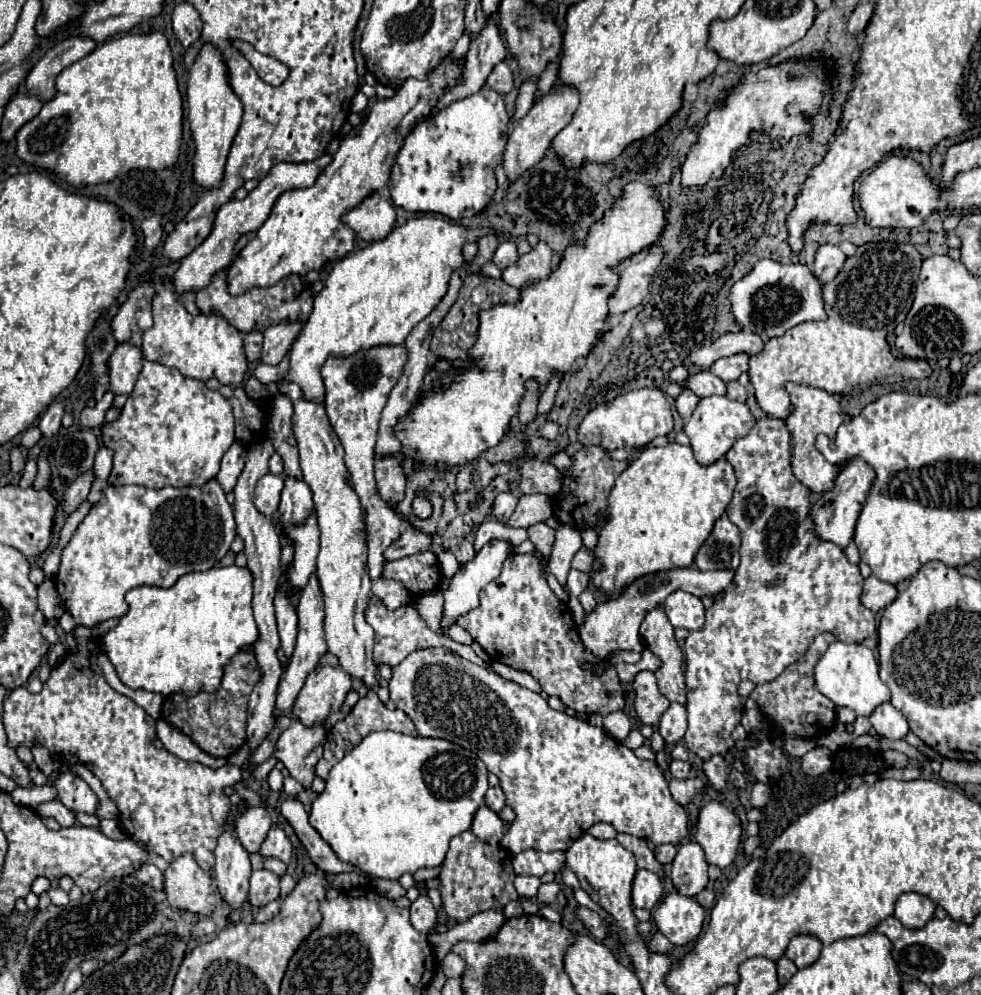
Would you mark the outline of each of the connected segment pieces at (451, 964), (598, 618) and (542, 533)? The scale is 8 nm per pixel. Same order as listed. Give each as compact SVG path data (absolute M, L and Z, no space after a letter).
M448 952L446 958L440 962L440 968L442 968L442 972L446 974L446 978L456 978L456 976L462 976L462 974L464 974L466 962L464 962L460 956Z
M674 568L674 570L664 570L664 572L654 572L654 574L646 574L638 580L634 580L630 586L626 586L626 590L608 602L596 604L596 608L592 612L586 614L584 622L578 626L580 638L584 648L598 660L598 664L586 662L586 672L592 672L594 676L602 676L606 670L606 662L610 662L610 658L616 652L622 650L636 650L642 652L644 650L644 640L640 638L640 622L644 620L644 614L648 610L652 610L654 606L662 606L664 598L676 590L684 590L688 594L694 594L698 598L704 596L718 596L724 594L724 590L728 590L728 586L732 586L734 582L734 570L696 570L696 568Z
M536 524L536 526L530 526L528 528L528 536L530 536L530 542L536 544L538 552L548 556L550 550L552 550L552 544L554 544L554 530L548 526L548 524Z

